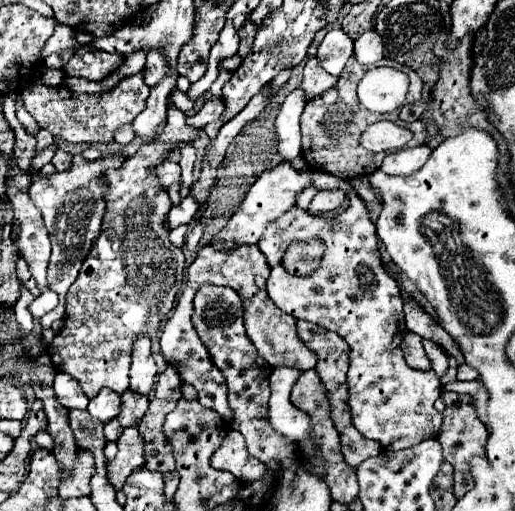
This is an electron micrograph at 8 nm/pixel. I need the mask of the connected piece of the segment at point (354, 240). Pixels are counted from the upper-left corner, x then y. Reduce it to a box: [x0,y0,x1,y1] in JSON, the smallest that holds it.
[258,195,442,451]

